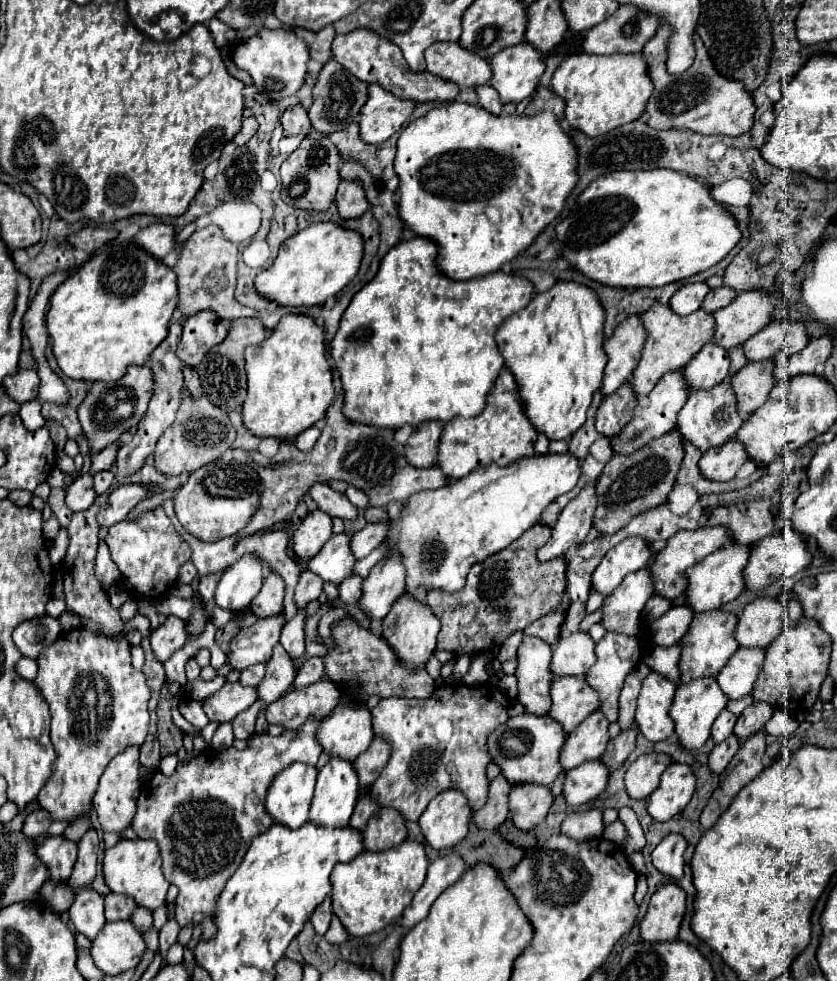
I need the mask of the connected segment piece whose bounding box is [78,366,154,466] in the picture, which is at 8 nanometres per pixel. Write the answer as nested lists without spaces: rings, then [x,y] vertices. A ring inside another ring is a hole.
[[[130,366],[124,378],[120,378],[112,384],[100,384],[100,390],[96,388],[96,382],[90,386],[86,398],[82,400],[82,406],[78,408],[78,420],[82,424],[84,438],[88,440],[88,446],[90,446],[88,456],[84,458],[86,466],[92,462],[94,454],[98,454],[106,446],[118,442],[124,432],[128,432],[132,426],[136,426],[140,422],[140,418],[146,412],[146,406],[152,398],[152,388],[154,388],[154,380],[152,380],[152,372],[148,366],[144,366],[144,368]]]

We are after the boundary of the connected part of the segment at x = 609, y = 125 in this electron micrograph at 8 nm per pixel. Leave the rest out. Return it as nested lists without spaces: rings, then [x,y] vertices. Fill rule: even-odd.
[[[574,54],[552,76],[552,90],[566,102],[566,120],[586,136],[602,136],[622,124],[638,120],[646,108],[654,84],[646,76],[642,54]]]

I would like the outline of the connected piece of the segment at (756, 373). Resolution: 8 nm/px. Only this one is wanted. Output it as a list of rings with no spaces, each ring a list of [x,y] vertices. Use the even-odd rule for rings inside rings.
[[[774,360],[748,362],[740,372],[736,372],[730,380],[730,388],[736,396],[736,410],[744,414],[752,414],[766,400],[768,392],[774,388]]]

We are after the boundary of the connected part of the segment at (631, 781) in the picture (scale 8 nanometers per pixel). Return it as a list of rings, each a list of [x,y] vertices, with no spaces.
[[[644,754],[632,762],[624,776],[626,792],[634,800],[648,798],[660,784],[662,772],[670,766],[670,758],[666,754]]]

